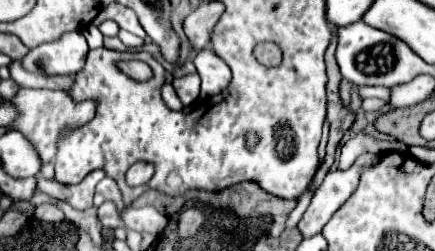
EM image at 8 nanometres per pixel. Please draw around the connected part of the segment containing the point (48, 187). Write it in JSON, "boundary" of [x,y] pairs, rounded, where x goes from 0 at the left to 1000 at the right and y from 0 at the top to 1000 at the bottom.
{"boundary":[[[216,677],[189,725],[179,725],[170,741],[147,741],[147,733],[138,733],[129,717],[110,717],[101,701],[87,701],[87,757],[97,757],[101,773],[110,773],[120,789],[133,789],[133,797],[156,805],[166,829],[198,837],[198,829],[211,829],[216,749],[221,749],[221,733],[239,701],[244,693],[234,677]]]}

